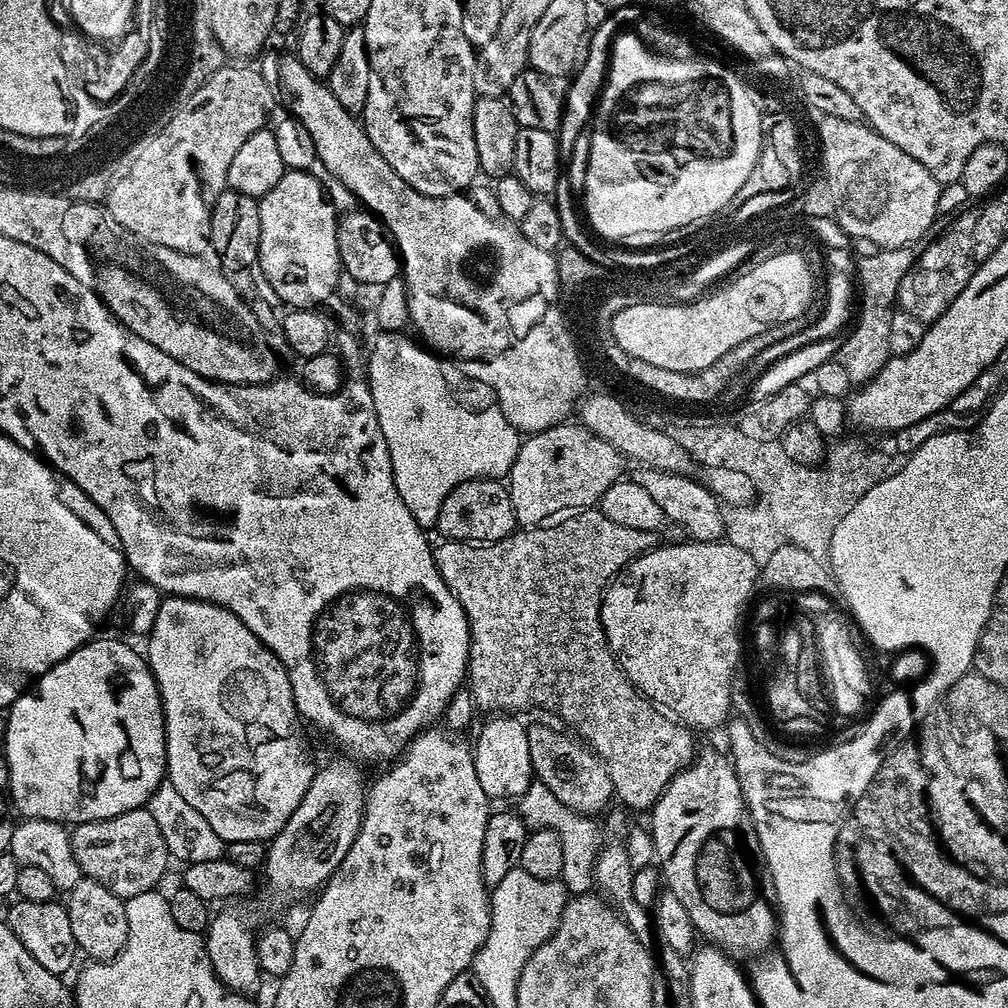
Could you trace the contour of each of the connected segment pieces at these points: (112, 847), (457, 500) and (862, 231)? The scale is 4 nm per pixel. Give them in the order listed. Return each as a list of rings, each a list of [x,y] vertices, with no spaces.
[[[147,807],[135,808],[114,818],[77,824],[71,829],[70,839],[81,873],[87,879],[102,882],[106,890],[123,901],[151,893],[170,861],[162,830],[158,830],[158,822],[154,822],[154,814],[150,814]]]
[[[471,480],[454,486],[438,510],[437,533],[445,540],[467,540],[469,542],[491,542],[501,540],[517,531],[514,506],[510,502],[507,483],[499,480]]]
[[[826,117],[823,128],[824,148],[828,148],[828,172],[832,172],[832,192],[840,204],[840,219],[836,221],[849,237],[869,240],[877,249],[897,248],[923,241],[929,235],[932,223],[938,219],[938,198],[941,185],[906,150],[894,146],[867,123],[846,118]]]

